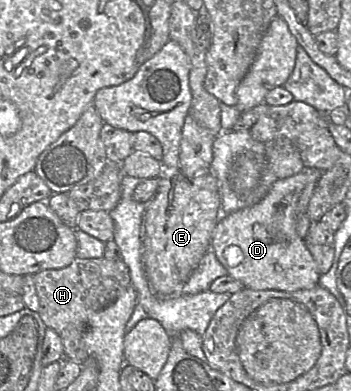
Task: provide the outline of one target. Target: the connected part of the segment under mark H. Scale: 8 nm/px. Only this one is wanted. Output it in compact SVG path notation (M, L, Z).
M75 258L72 263L60 269L47 269L32 274L39 300L41 320L46 327L55 330L62 339L64 358L83 364L89 355L83 336L92 315L112 303L131 285L129 269L122 259Z

